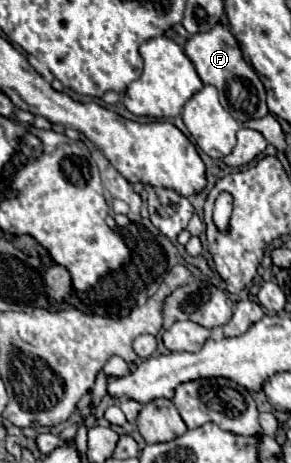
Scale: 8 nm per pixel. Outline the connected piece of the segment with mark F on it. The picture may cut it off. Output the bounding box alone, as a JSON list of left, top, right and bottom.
[185,24,269,122]

